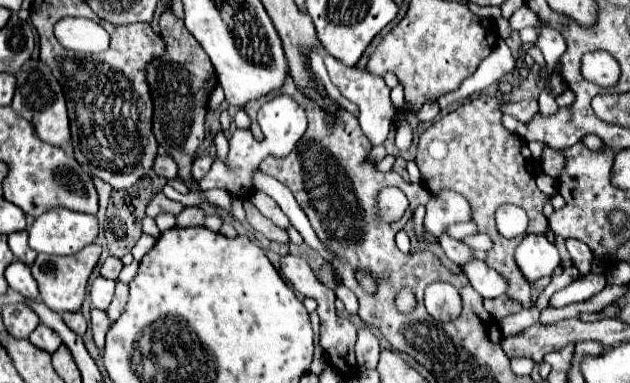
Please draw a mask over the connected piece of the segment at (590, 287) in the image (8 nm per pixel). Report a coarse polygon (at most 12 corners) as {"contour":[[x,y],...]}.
{"contour":[[602,274],[578,276],[552,296],[560,308],[584,302],[606,286]]}

